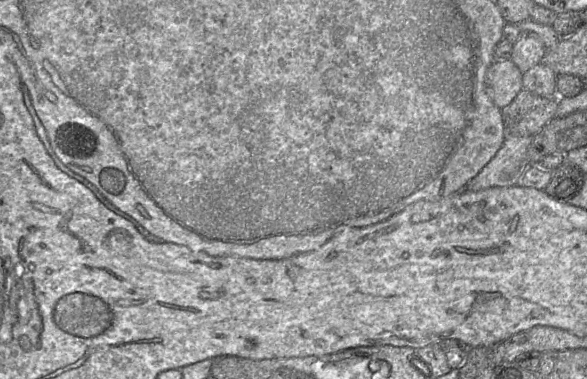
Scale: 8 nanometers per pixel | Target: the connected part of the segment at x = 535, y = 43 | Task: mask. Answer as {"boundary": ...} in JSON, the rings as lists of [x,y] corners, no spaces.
{"boundary":[[[520,31],[520,37],[513,46],[511,60],[524,74],[541,63],[546,52],[546,46],[535,33]]]}

